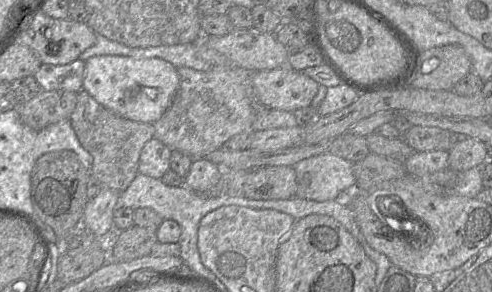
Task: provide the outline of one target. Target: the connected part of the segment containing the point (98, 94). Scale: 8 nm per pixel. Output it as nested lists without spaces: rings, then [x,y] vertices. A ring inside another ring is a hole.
[[[93,56],[85,61],[82,88],[100,105],[116,115],[135,122],[153,124],[169,108],[179,88],[177,69],[161,58]]]

